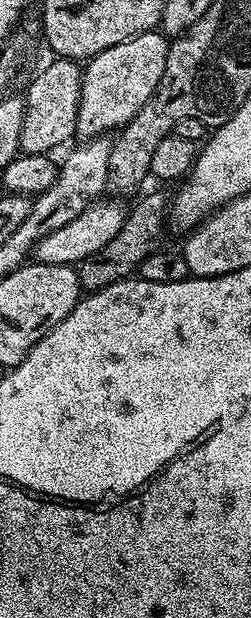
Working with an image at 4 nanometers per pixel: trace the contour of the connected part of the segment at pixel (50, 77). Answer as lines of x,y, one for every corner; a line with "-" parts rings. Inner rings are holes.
61,58
51,59
51,64
43,72
34,76
34,81
24,91
26,102
26,125
22,127
21,151
25,155
50,154
53,148
61,144
69,145
70,139
75,139
78,130
78,107
80,106
80,94
82,93
82,68
75,61
63,60

